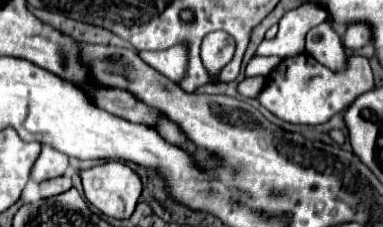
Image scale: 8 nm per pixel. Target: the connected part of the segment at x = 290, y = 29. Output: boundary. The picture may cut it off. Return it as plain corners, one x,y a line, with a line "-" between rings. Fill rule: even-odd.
279,21
275,39
263,39
255,55
275,55
279,59
295,57
305,51
305,35
311,27
323,21

